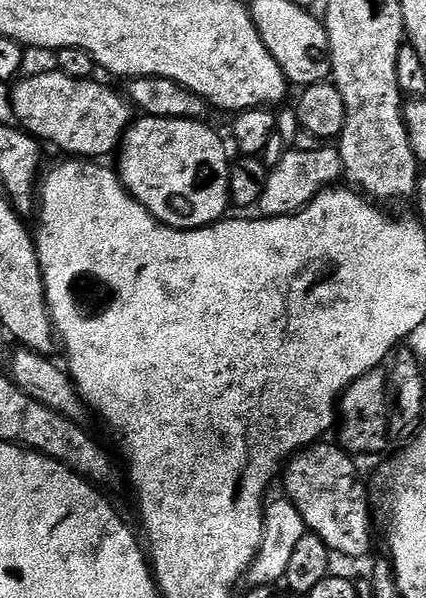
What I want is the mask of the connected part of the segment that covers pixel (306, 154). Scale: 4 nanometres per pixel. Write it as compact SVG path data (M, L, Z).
M296 131L293 138L293 146L296 150L288 149L281 156L281 160L276 166L270 167L265 192L261 192L261 200L257 207L258 213L265 218L276 218L286 214L295 214L298 210L303 210L311 203L322 190L334 187L338 178L344 177L343 161L339 155L338 149L331 144L323 144L322 139L311 136L303 131Z

